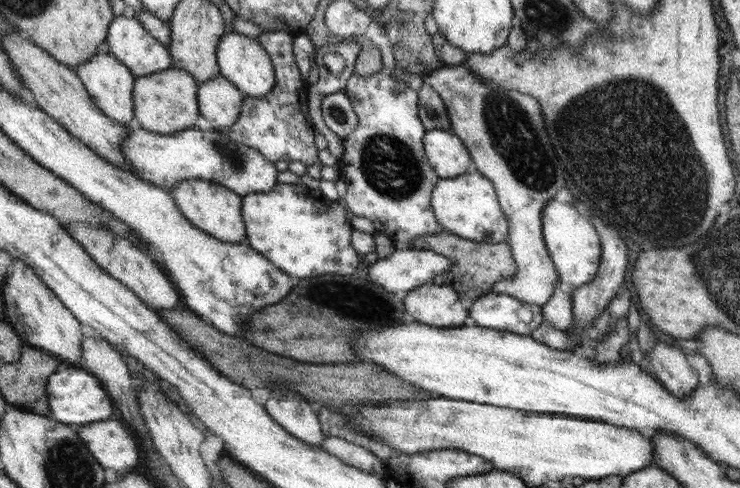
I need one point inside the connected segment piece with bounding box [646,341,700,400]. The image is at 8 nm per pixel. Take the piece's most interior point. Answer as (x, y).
(671, 367)

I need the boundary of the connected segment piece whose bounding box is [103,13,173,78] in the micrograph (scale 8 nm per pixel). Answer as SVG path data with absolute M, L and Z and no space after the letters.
M131 13L114 17L103 46L118 62L126 66L135 78L161 73L172 66L173 57L169 53L169 47L165 43L158 42L158 39L154 38Z

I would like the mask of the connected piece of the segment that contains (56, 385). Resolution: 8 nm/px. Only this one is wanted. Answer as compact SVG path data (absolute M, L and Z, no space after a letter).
M63 364L57 372L48 378L49 409L52 411L50 418L62 424L90 424L108 420L114 414L113 399L100 379L81 366Z

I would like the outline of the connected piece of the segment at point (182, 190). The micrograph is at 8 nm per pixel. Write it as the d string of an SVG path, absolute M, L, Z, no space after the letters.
M202 179L180 181L169 191L176 200L177 207L194 226L222 242L246 243L247 230L242 217L242 196L228 190L221 184Z

